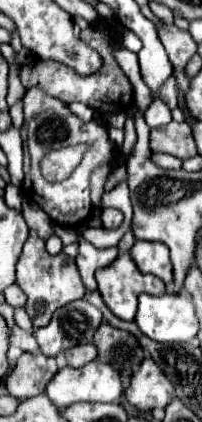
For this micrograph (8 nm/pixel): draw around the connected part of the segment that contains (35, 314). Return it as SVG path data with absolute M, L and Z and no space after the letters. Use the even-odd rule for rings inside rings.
M35 231L29 233L29 239L23 245L23 251L17 261L17 285L21 291L27 295L27 305L25 311L29 319L33 321L33 327L43 327L49 323L51 315L63 307L65 303L77 301L85 297L85 287L79 279L79 271L75 267L75 259L67 257L65 253L59 255L49 255L45 251L45 241L37 237Z

